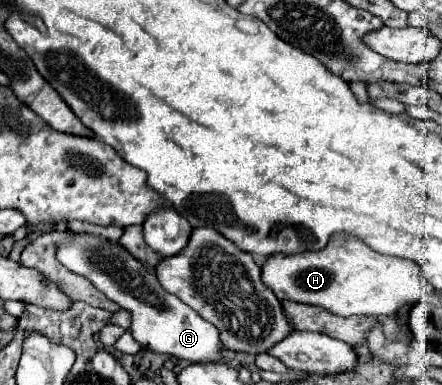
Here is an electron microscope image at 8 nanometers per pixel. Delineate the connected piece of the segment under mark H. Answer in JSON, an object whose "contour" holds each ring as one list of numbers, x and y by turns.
{"contour":[[335,234,319,252,267,256,261,266,261,280,279,300,319,306,335,316,389,316,401,304,419,302,423,274,411,260,379,254,355,236]]}

